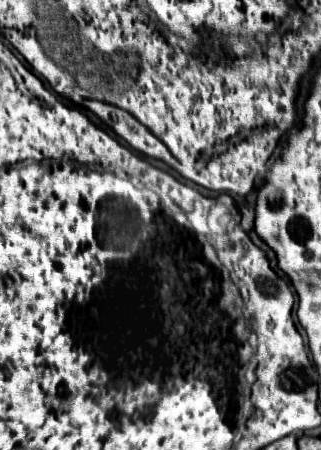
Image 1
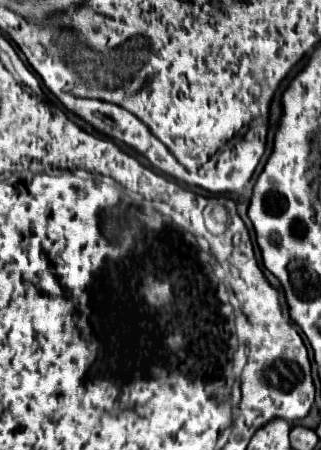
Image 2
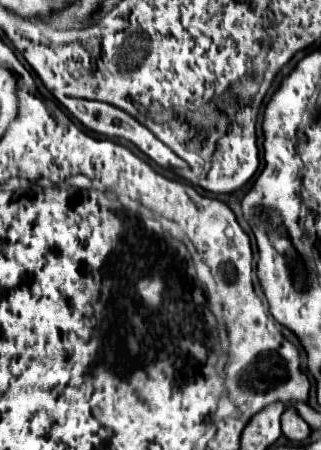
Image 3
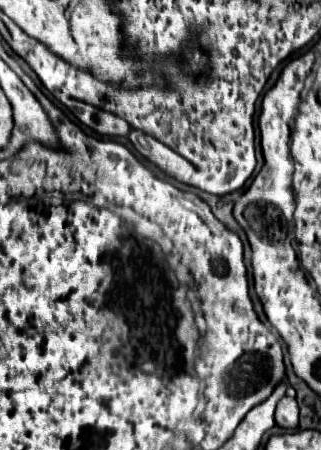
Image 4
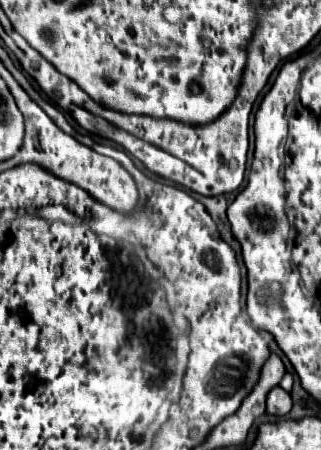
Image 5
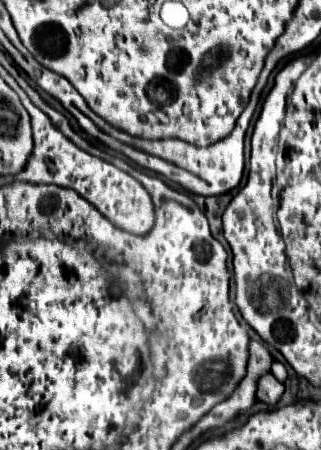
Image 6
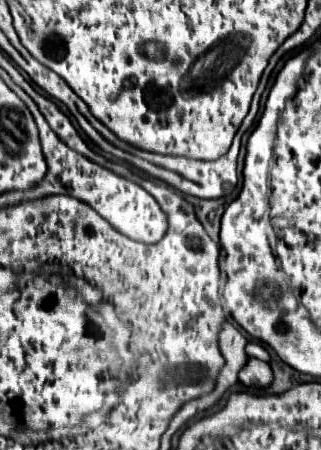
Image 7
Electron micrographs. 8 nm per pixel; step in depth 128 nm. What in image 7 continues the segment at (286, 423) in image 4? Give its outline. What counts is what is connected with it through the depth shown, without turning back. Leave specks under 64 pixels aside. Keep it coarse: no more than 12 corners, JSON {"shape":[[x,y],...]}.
{"shape":[[248,358],[238,378],[248,388],[272,382],[268,362]]}

